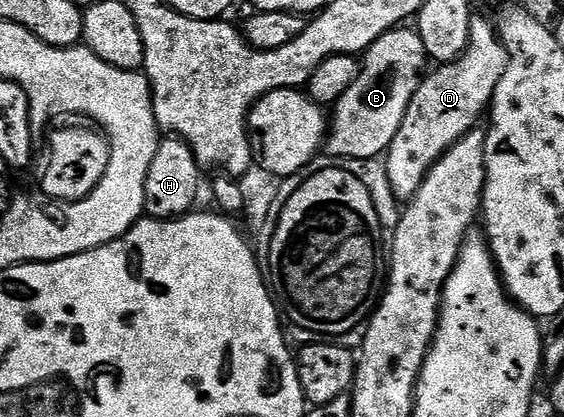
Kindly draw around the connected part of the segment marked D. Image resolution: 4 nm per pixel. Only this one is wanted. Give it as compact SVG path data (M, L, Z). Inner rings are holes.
M481 16L471 20L471 32L467 48L454 60L436 67L437 71L426 73L422 78L411 104L407 108L407 116L403 116L403 124L399 124L399 132L395 132L395 140L391 140L388 150L383 155L387 168L387 180L391 184L391 192L398 200L408 200L419 192L419 184L427 176L427 172L446 152L451 149L465 134L478 125L477 117L486 113L493 101L493 93L509 63L507 52L497 34L497 27Z

